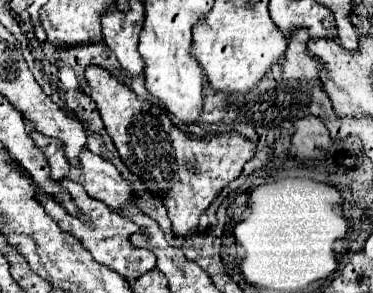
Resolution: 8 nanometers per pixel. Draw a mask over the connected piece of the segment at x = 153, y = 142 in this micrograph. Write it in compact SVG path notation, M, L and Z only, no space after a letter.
M88 66L86 80L92 88L90 96L96 102L124 164L140 178L152 196L164 196L172 232L176 236L196 232L202 212L218 198L226 184L240 176L244 164L254 156L256 146L238 134L196 138L182 132L170 120L166 110L140 100L130 88L120 84L100 66Z

